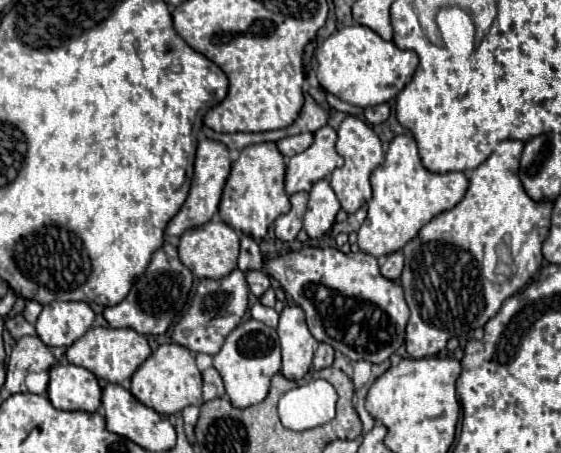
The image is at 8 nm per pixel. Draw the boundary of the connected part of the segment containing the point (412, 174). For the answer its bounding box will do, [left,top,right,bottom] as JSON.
[358,134,468,258]

